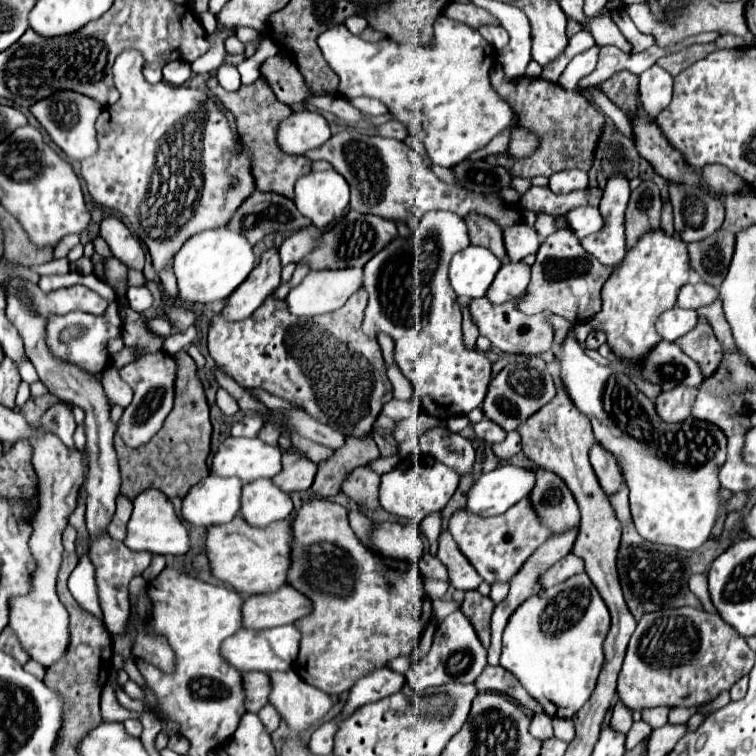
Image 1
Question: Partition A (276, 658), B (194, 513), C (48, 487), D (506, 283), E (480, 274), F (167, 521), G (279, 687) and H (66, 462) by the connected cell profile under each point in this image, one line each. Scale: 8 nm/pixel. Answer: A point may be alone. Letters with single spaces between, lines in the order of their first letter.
A
B
C H
D
E
F
G

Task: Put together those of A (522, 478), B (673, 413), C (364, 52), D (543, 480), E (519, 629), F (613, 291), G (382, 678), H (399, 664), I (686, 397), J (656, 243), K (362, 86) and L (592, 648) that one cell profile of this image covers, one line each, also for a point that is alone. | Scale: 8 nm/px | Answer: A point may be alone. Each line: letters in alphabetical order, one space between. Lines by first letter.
A
B I
C K
D
E L
F J
G
H

